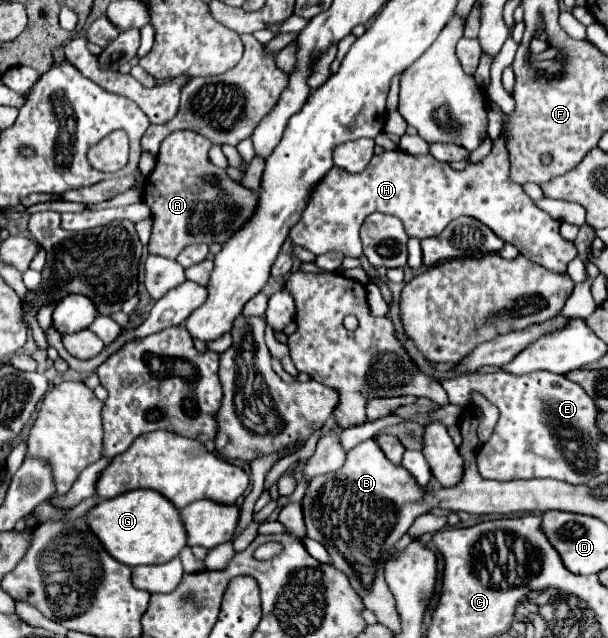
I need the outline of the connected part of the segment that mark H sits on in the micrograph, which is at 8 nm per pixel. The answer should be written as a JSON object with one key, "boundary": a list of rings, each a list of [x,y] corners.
{"boundary":[[[502,135],[482,163],[468,163],[464,171],[454,171],[432,155],[410,155],[400,149],[374,155],[362,173],[346,173],[332,167],[312,189],[300,221],[290,229],[288,237],[314,255],[342,251],[346,257],[360,257],[363,255],[360,227],[374,211],[398,217],[408,237],[420,241],[440,235],[450,221],[462,215],[474,217],[488,225],[502,241],[514,243],[532,263],[556,273],[564,273],[566,265],[576,257],[574,243],[562,239],[558,233],[560,223],[538,209],[518,183],[510,181],[508,151]]]}

